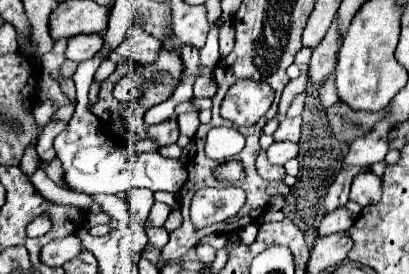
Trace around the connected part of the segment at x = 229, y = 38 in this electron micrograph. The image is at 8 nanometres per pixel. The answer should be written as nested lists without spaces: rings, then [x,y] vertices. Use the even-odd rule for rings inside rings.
[[[231,22],[223,23],[221,33],[219,33],[219,53],[221,59],[225,59],[229,55],[229,51],[233,50],[235,39],[235,29]]]

